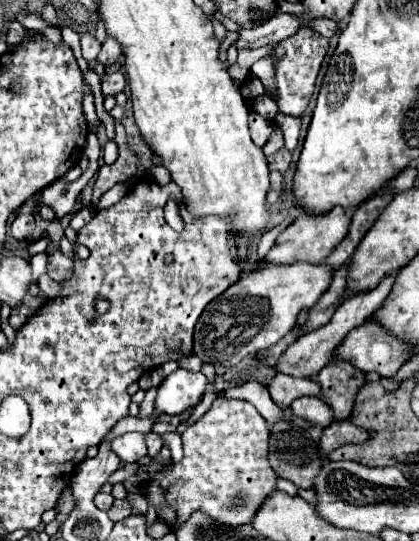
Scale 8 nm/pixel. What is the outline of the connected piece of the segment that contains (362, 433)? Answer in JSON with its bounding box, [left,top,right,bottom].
[321,420,369,456]

